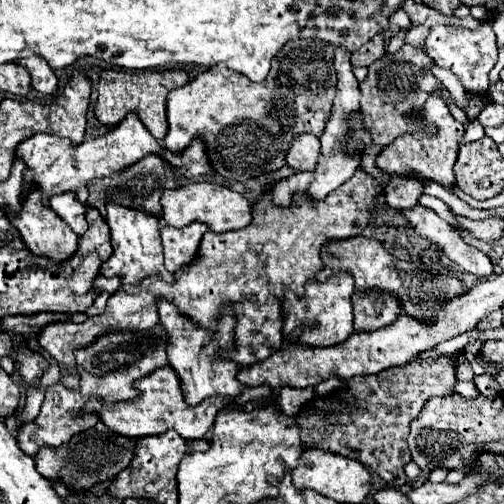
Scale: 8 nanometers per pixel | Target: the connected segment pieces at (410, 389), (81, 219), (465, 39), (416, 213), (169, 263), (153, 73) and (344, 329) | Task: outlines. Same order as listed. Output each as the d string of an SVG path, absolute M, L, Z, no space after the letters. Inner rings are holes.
M451 356L439 358L439 360L415 360L407 366L397 366L391 370L383 370L373 376L355 376L347 380L349 386L345 394L335 396L333 404L331 398L327 400L313 400L297 414L297 424L301 428L301 440L305 448L321 448L325 452L341 454L347 458L355 458L363 466L371 468L375 474L379 474L387 484L393 484L401 488L405 484L405 472L403 466L411 462L409 448L407 448L407 436L409 436L409 422L421 412L423 404L433 396L451 394L453 386L457 382L455 378L455 360Z
M65 192L51 198L51 208L77 236L83 236L87 232L87 220L85 220L85 206L75 202L75 194Z
M487 18L475 30L461 26L435 26L425 40L425 50L435 60L435 64L441 68L449 68L461 80L469 94L481 96L487 92L489 72L497 64L497 38L491 28L491 22L493 18Z
M415 206L411 210L403 210L405 218L409 220L409 224L415 228L415 232L423 238L429 238L433 244L441 246L441 250L465 272L477 276L477 278L489 278L495 270L493 270L493 260L483 254L481 250L465 244L457 230L447 224L445 220L441 220L433 210L423 208L423 206Z
M193 222L191 226L185 226L181 230L163 226L161 238L163 238L163 248L165 248L165 268L169 272L175 272L183 264L193 262L199 242L205 232L207 232L207 226L203 226L201 222Z
M105 70L99 78L99 100L95 106L95 116L105 126L117 126L127 114L139 114L145 128L157 138L163 140L167 134L167 114L165 98L173 88L181 88L189 82L189 76L183 70L145 70L135 74L125 74L121 70Z
M335 274L327 282L317 282L317 280L307 282L305 298L293 296L293 300L285 300L285 304L283 304L283 310L285 310L283 336L291 338L291 330L295 330L295 326L303 326L303 334L299 334L299 338L295 338L295 344L331 346L331 344L345 342L355 332L351 296L353 296L353 282L351 282L349 274ZM301 308L305 310L305 318L301 318Z

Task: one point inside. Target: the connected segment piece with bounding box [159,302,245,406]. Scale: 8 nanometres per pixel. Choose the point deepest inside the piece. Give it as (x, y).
(192, 352)

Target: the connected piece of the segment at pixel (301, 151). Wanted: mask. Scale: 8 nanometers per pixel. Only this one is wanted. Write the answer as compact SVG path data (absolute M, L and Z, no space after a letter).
M299 134L295 142L291 142L291 150L287 152L287 164L295 170L315 170L319 158L319 138L313 134Z

